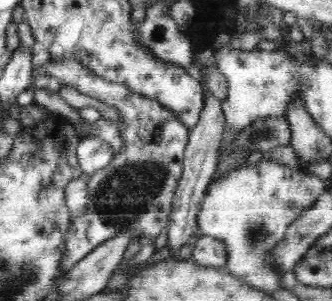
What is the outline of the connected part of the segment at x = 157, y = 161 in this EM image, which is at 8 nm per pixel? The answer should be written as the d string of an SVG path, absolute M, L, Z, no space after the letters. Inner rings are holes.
M78 58L63 59L63 61L50 60L35 71L35 77L51 75L72 87L79 94L93 97L102 104L116 108L121 113L122 123L119 125L122 147L119 153L115 153L111 161L99 171L89 176L87 182L87 211L81 217L73 217L74 224L70 225L65 236L66 256L62 257L62 269L69 271L85 255L89 255L95 247L101 245L103 241L115 237L117 233L137 233L146 237L157 237L169 222L173 197L178 187L184 170L184 157L189 143L188 128L183 122L179 122L175 113L161 106L155 99L151 100L137 93L131 92L123 83L103 81L91 69L85 67Z

